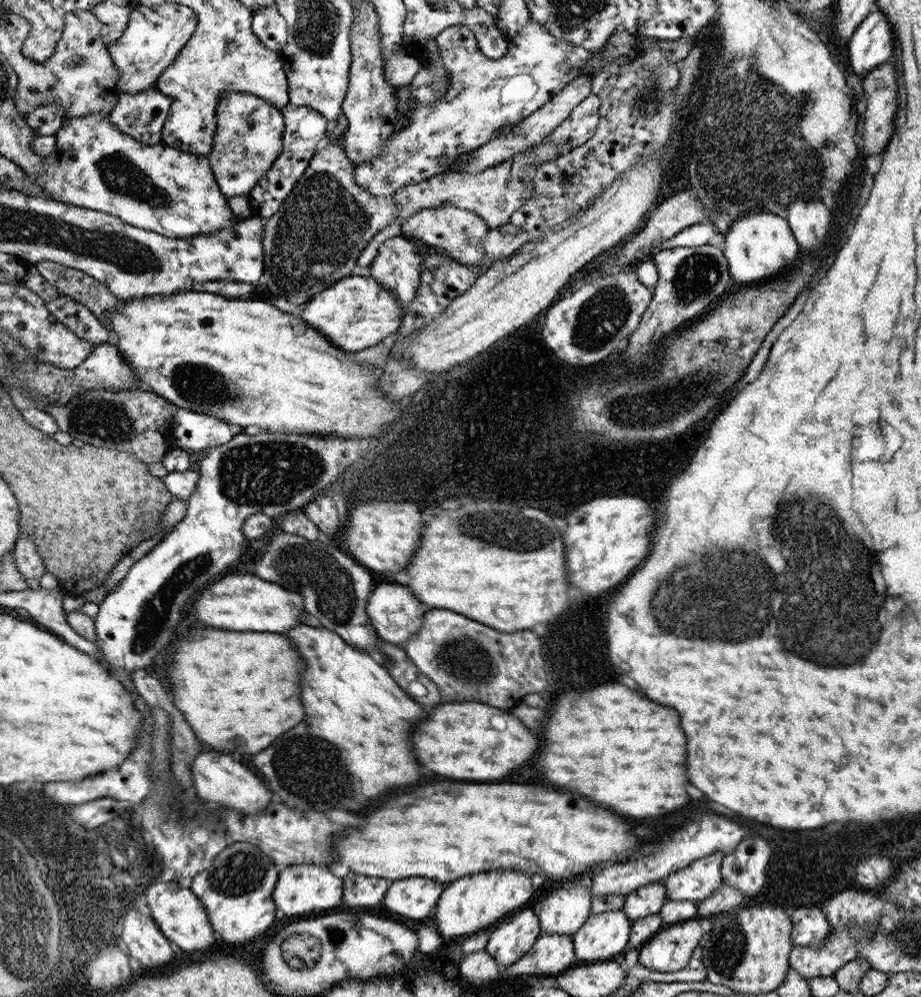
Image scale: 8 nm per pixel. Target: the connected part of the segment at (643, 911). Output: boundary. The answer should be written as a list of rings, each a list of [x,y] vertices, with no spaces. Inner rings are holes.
[[[657,881],[627,894],[622,909],[632,922],[636,922],[645,916],[658,913],[666,900],[664,883]]]

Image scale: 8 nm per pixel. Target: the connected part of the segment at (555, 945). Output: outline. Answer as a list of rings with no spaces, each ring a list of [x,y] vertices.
[[[572,934],[540,935],[520,960],[501,969],[500,977],[539,976],[549,981],[574,965]]]

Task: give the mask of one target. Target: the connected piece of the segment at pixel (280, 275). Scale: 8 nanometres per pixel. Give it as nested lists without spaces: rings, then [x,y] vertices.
[[[342,141],[322,143],[288,198],[266,220],[268,274],[258,282],[260,298],[284,298],[290,304],[304,304],[344,276],[352,276],[356,260],[374,235],[396,215],[393,198],[370,194],[356,182],[355,164],[347,157]]]

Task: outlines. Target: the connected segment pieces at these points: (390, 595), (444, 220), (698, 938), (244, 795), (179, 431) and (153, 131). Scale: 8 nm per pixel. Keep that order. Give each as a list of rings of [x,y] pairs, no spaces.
[[[382,584],[372,592],[367,610],[378,636],[402,646],[418,632],[430,608],[422,606],[406,586]]]
[[[452,205],[423,208],[409,215],[401,224],[401,236],[411,240],[419,239],[466,266],[477,266],[483,262],[485,255],[483,240],[489,230],[488,224],[476,213]]]
[[[698,918],[675,923],[663,928],[639,948],[639,963],[650,970],[672,972],[684,968],[693,955],[695,946],[702,943],[702,933]]]
[[[202,752],[191,764],[193,790],[199,798],[239,810],[244,814],[258,814],[268,808],[268,804],[272,800],[272,792],[266,788],[264,782],[260,786],[260,778],[254,776],[240,762],[234,762],[232,758],[222,756],[218,752]]]
[[[178,409],[172,414],[172,433],[175,444],[182,449],[208,450],[226,444],[244,430],[237,424],[228,424],[219,418]]]
[[[154,84],[138,94],[120,94],[119,102],[109,114],[110,121],[124,134],[144,144],[158,144],[163,140],[163,124],[171,105]]]

